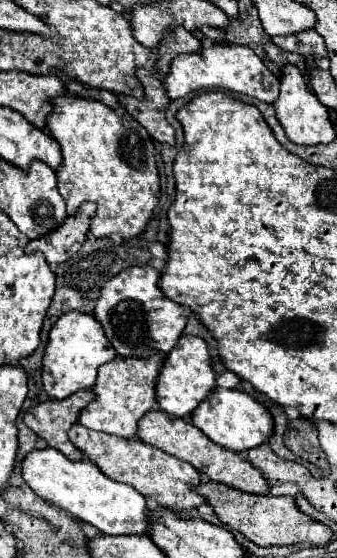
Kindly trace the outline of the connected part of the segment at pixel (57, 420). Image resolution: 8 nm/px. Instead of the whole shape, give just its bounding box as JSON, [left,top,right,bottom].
[24,390,96,460]

